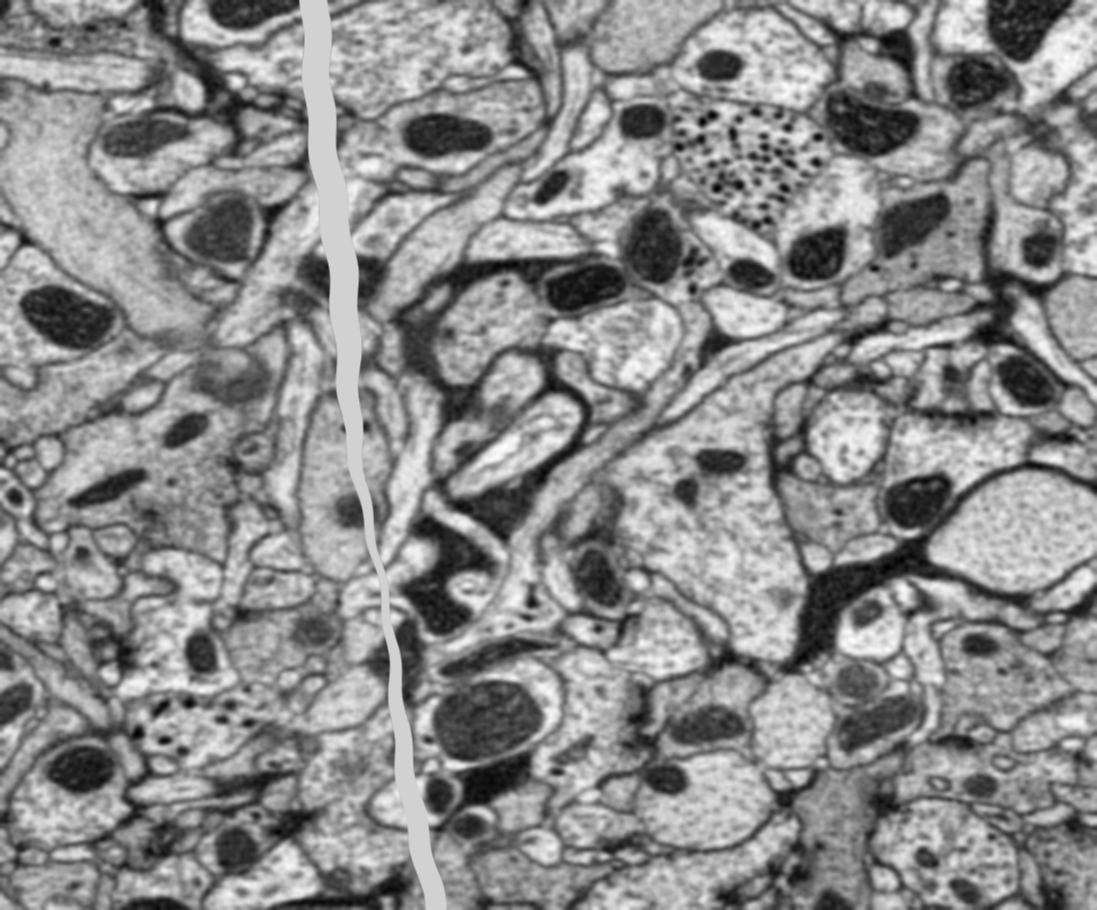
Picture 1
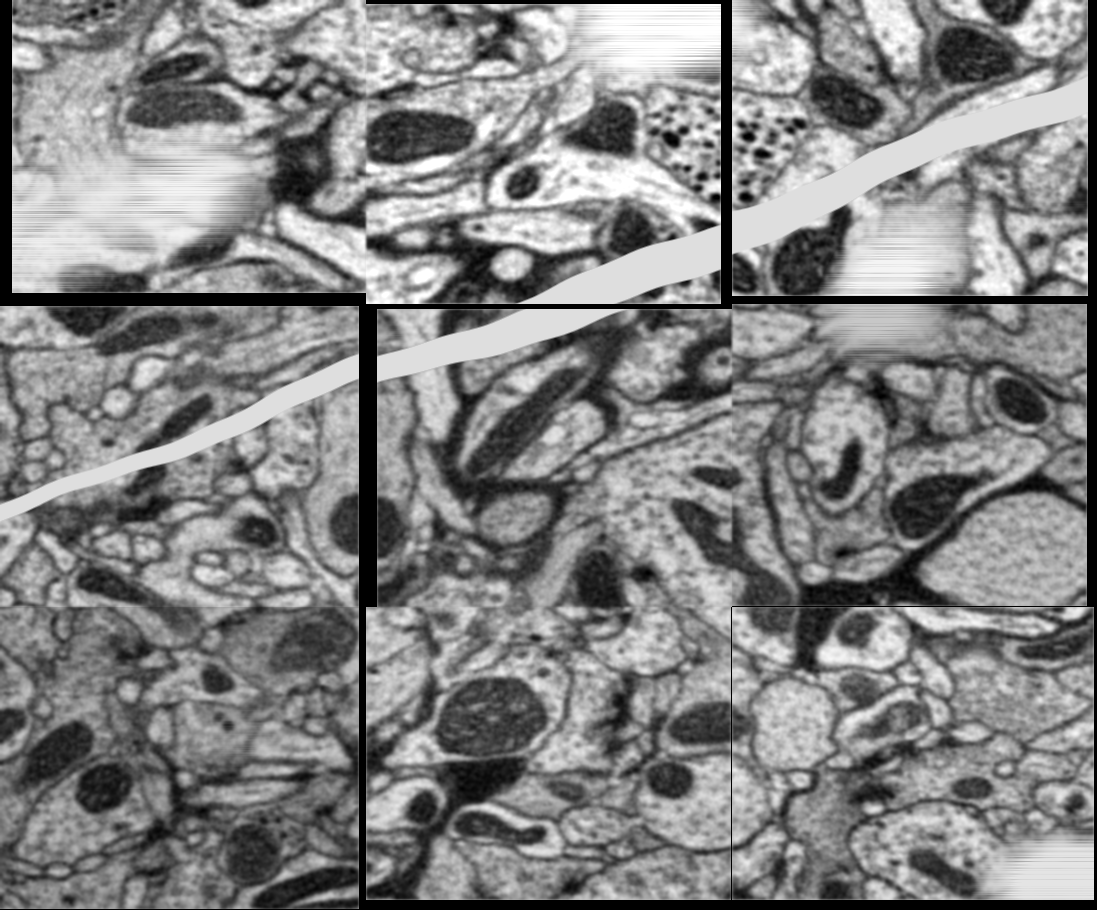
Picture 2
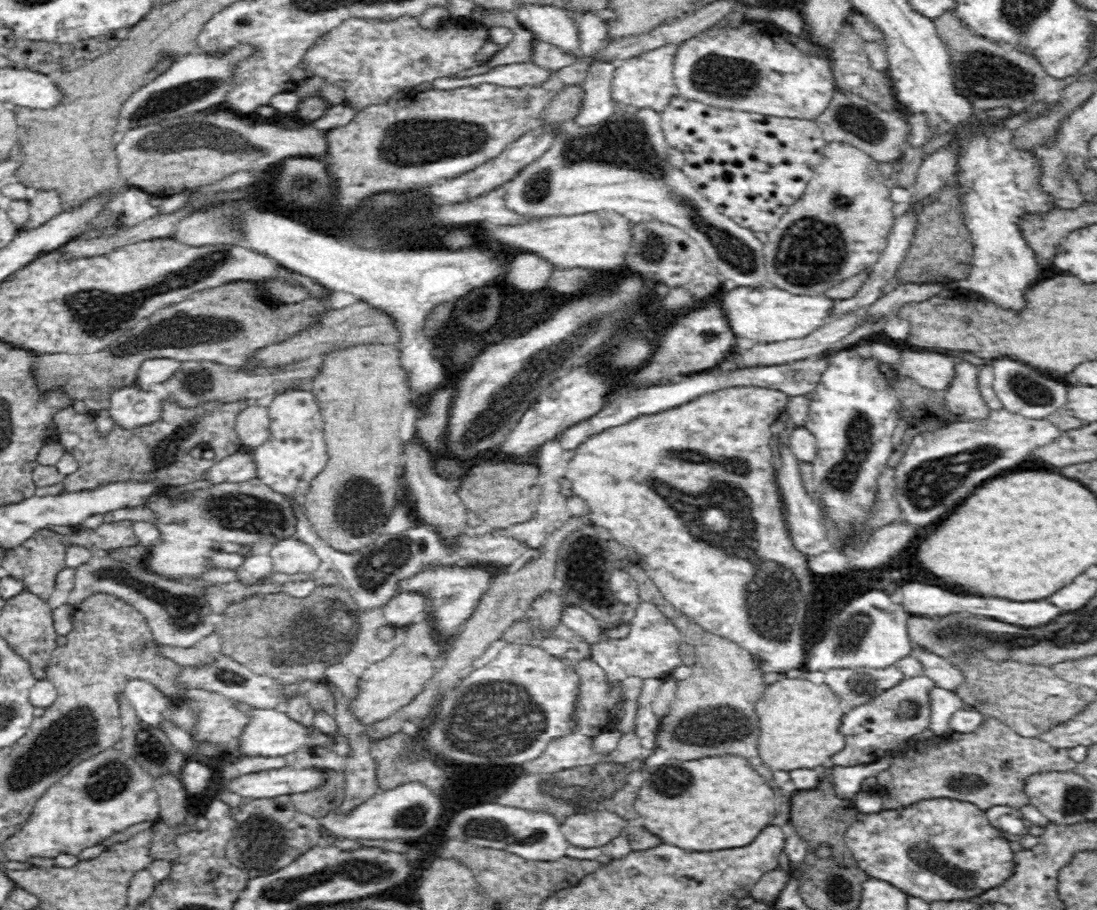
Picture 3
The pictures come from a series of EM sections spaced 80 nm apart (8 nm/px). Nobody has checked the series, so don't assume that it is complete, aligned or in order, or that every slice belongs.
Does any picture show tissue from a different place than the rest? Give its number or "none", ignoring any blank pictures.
none

